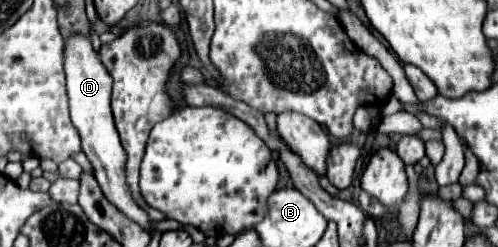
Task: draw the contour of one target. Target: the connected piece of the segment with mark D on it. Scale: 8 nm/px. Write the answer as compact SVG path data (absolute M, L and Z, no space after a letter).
M73 33L65 39L63 59L65 59L71 121L79 129L83 153L87 155L87 159L91 161L91 165L95 169L95 179L97 179L101 191L119 211L123 211L129 219L137 221L139 225L143 225L145 229L151 231L149 217L145 217L143 209L137 209L137 205L133 205L133 199L129 197L129 189L125 185L125 177L123 177L125 175L125 171L123 171L125 151L121 147L121 141L119 141L119 135L117 135L117 129L115 129L115 123L113 123L113 115L111 115L109 101L111 101L113 79L111 79L109 71L101 63L101 59L99 59L97 51L93 49L89 37L79 35L79 33Z

